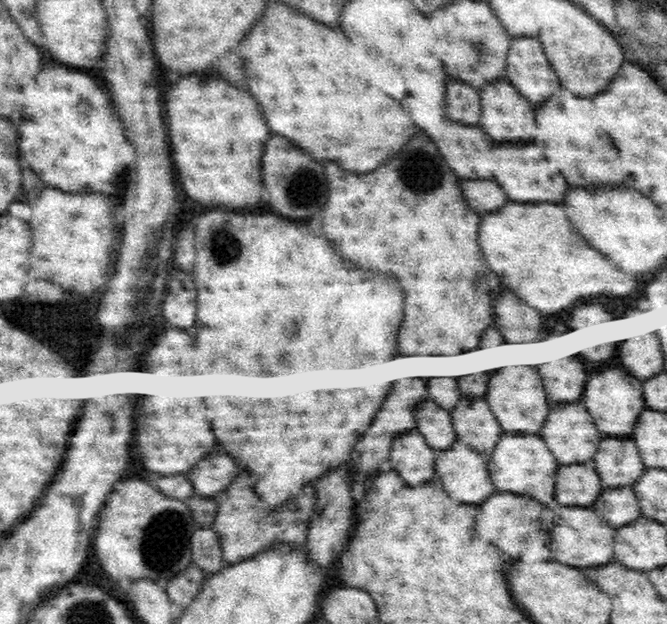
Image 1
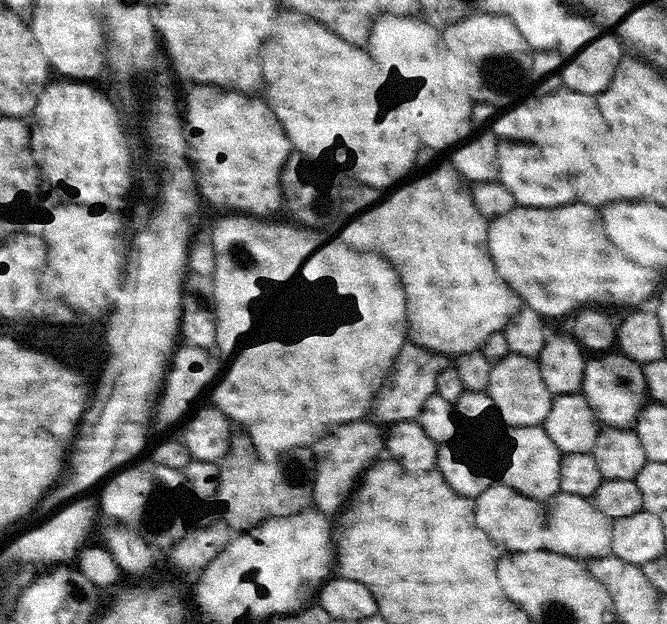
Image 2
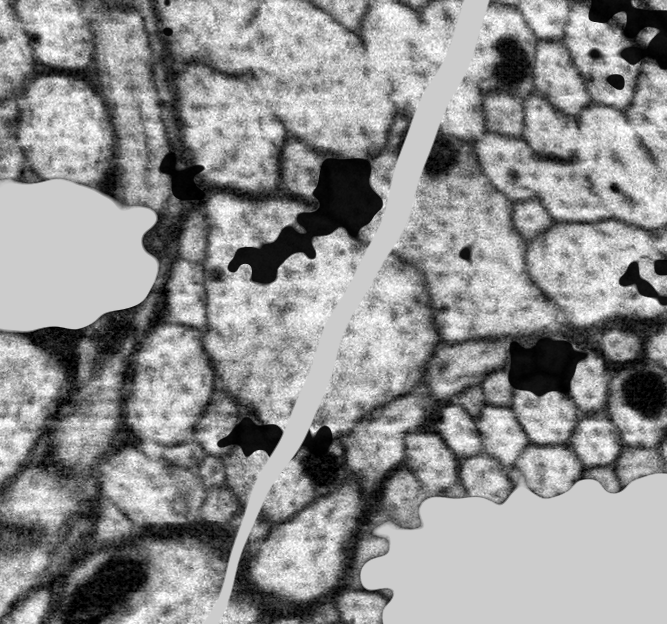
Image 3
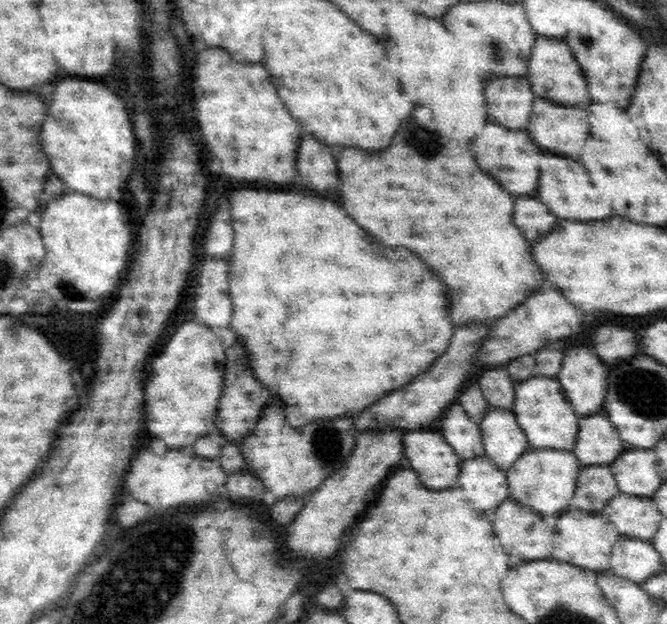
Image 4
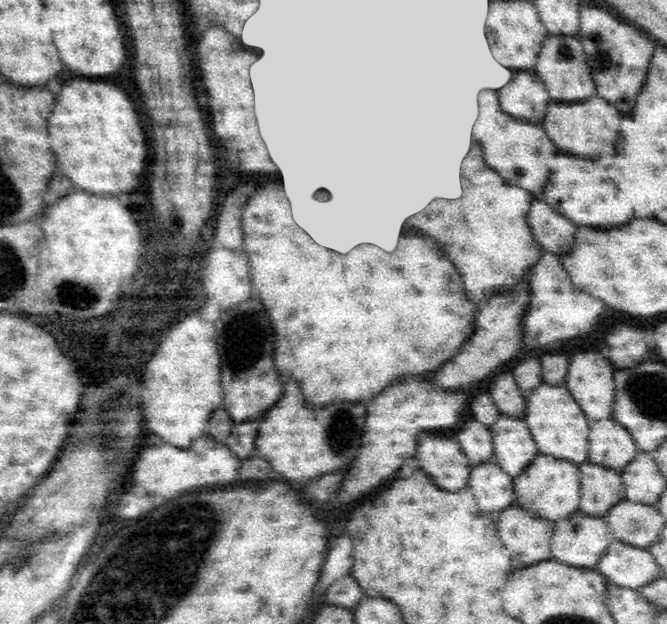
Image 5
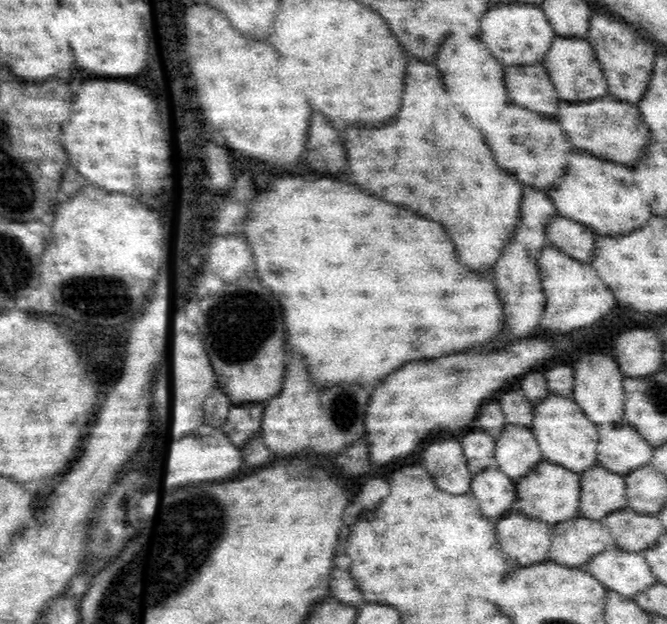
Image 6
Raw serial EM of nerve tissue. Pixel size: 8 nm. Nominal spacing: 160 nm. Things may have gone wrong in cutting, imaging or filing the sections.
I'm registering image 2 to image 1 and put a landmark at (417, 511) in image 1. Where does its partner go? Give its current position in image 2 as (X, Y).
(410, 500)

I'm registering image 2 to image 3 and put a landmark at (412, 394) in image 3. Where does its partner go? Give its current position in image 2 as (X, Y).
(400, 385)

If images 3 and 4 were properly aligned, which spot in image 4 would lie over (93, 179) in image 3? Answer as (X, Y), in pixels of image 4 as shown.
(109, 186)

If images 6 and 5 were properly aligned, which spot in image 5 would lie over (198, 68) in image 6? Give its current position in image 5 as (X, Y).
(210, 68)

